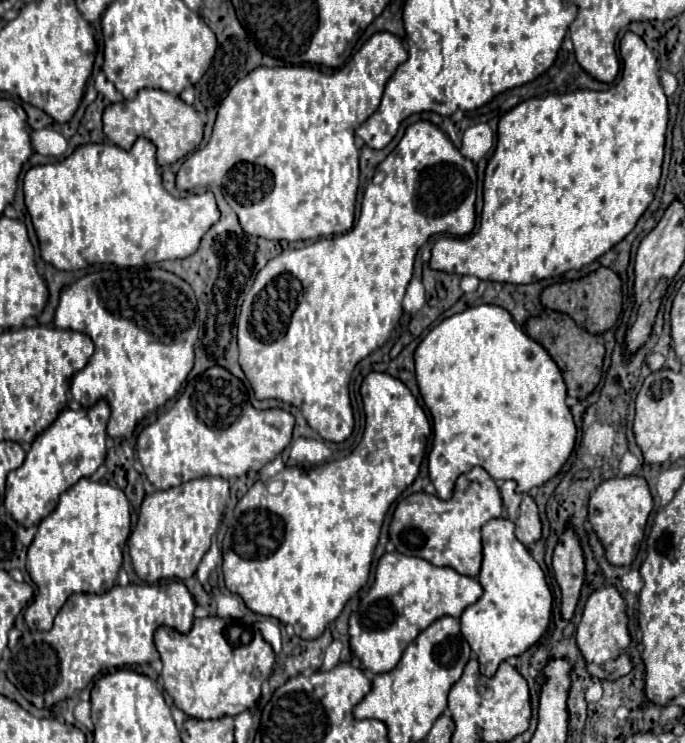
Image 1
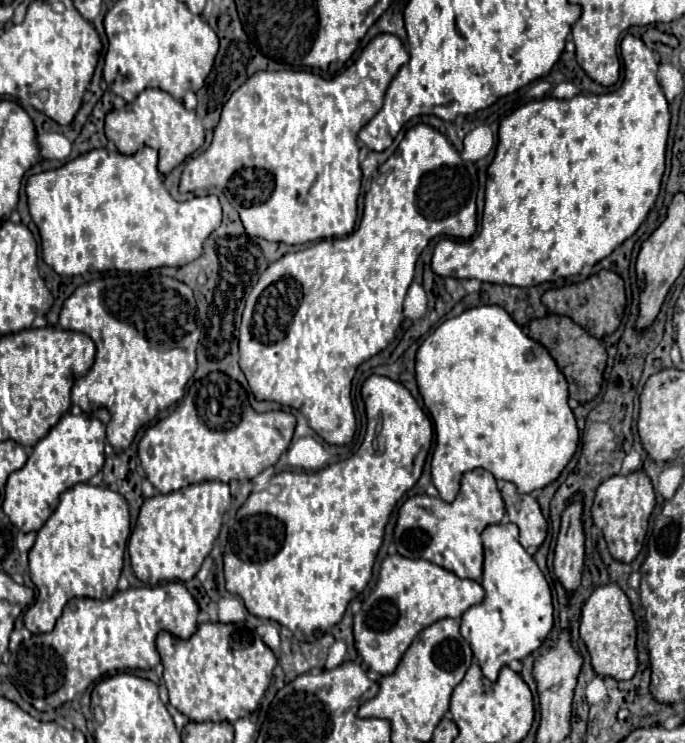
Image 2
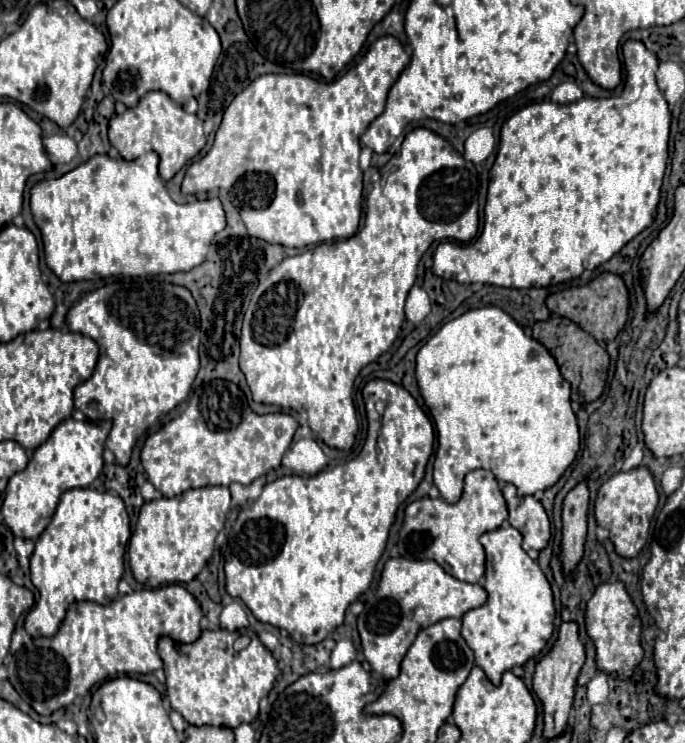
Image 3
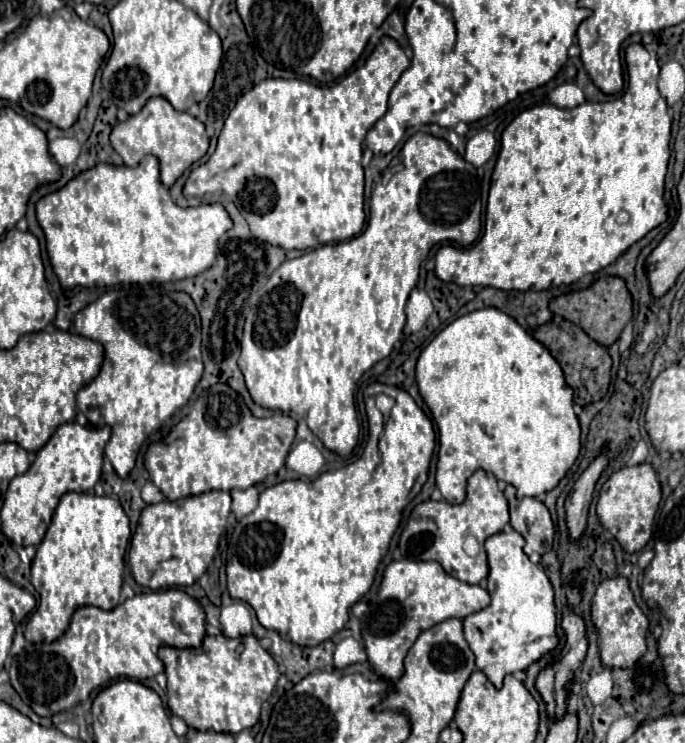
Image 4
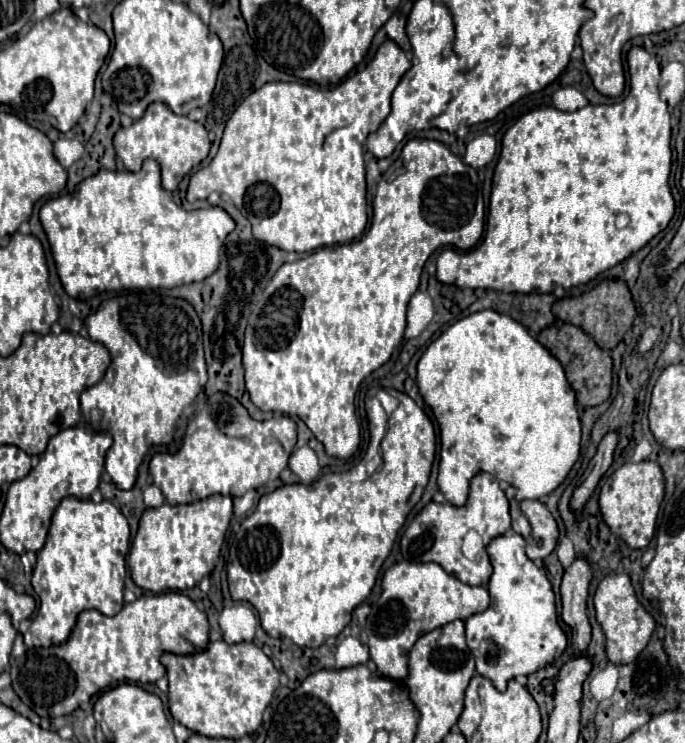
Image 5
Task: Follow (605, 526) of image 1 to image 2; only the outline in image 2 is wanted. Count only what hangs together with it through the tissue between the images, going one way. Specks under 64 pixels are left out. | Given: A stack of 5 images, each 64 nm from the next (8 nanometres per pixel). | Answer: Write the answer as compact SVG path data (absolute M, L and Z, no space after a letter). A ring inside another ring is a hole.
M632 472L630 476L618 474L618 476L604 480L598 486L594 504L592 504L592 522L594 526L602 530L608 550L614 560L628 564L638 556L646 538L648 520L654 510L654 504L656 504L654 488L650 484L650 478L644 472Z

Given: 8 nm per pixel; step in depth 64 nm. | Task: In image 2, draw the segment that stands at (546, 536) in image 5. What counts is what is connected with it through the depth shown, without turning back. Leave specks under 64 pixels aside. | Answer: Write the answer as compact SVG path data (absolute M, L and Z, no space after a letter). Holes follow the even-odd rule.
M504 488L504 500L510 514L510 520L520 530L520 544L524 548L540 546L546 538L546 520L540 512L538 502L530 494L522 494L514 498L516 494L510 488Z

